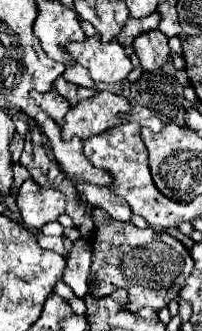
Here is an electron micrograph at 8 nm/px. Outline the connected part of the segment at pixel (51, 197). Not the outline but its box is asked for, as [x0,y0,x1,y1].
[17,178,65,228]

